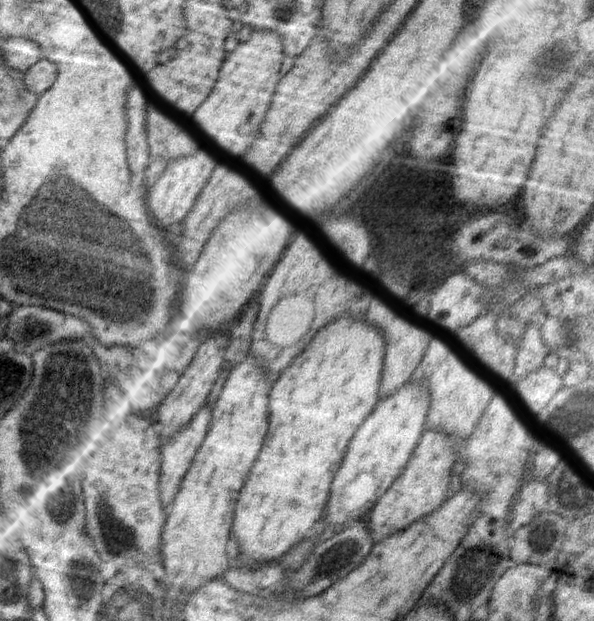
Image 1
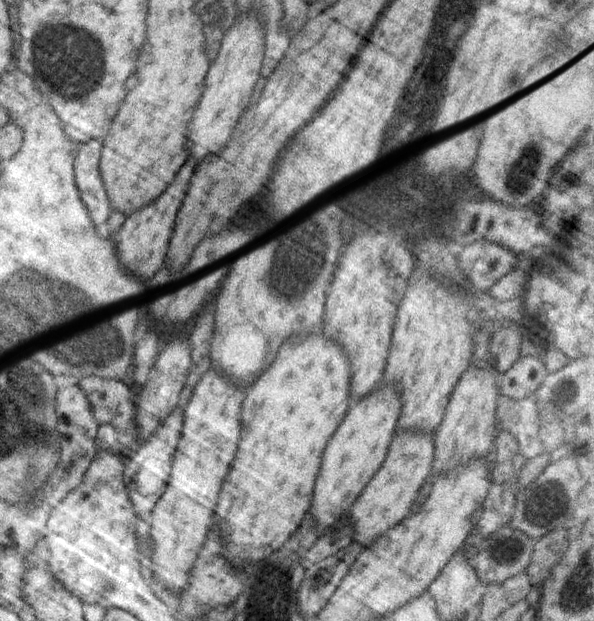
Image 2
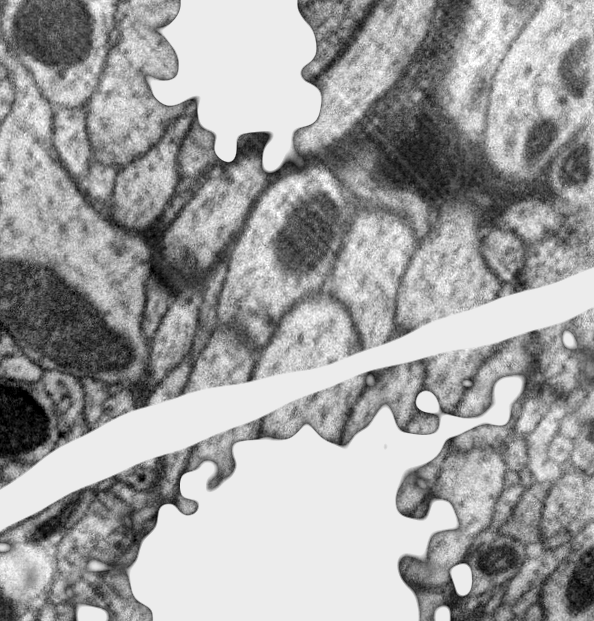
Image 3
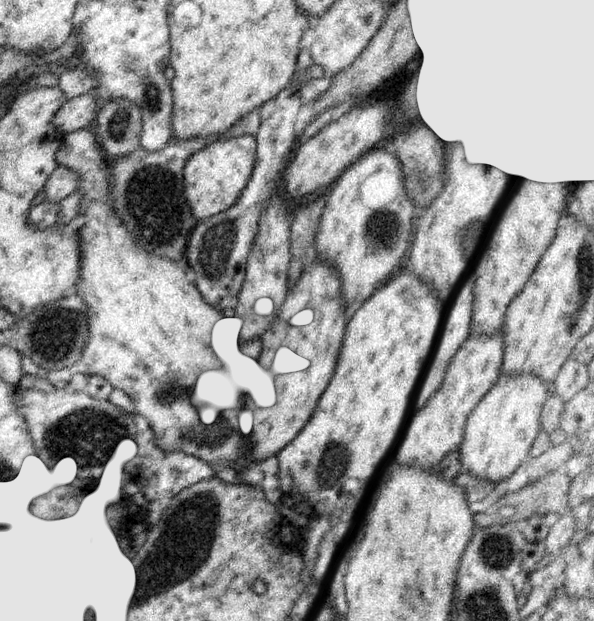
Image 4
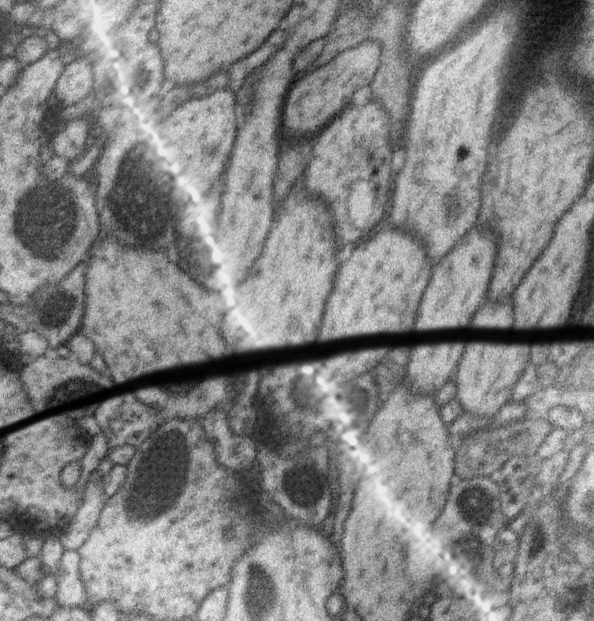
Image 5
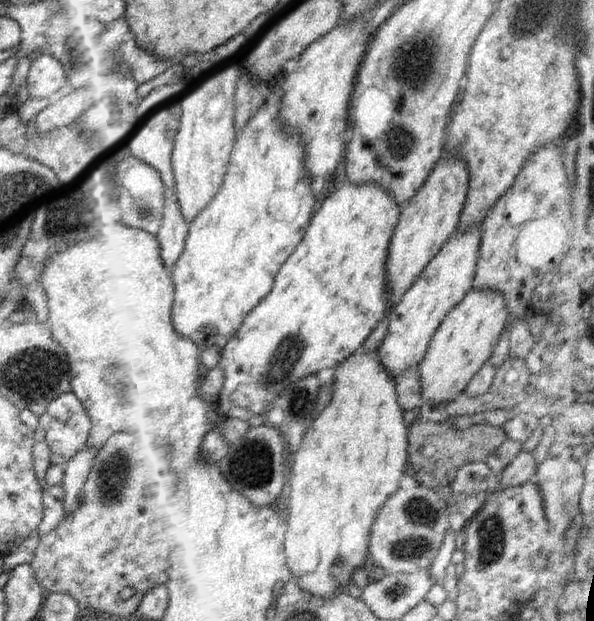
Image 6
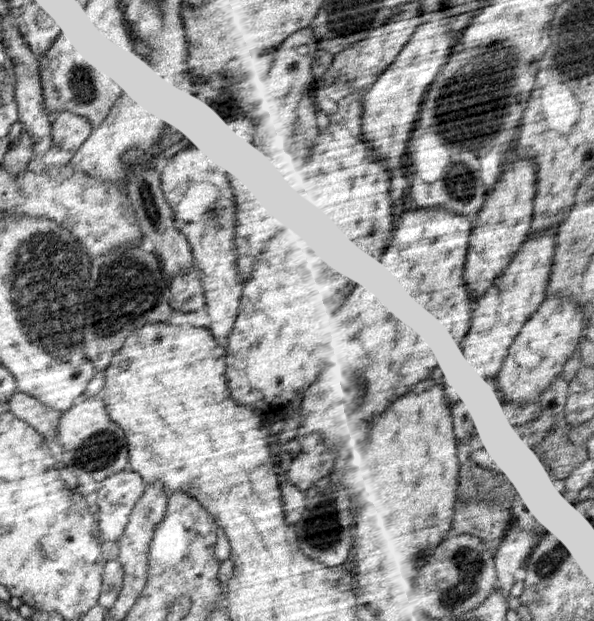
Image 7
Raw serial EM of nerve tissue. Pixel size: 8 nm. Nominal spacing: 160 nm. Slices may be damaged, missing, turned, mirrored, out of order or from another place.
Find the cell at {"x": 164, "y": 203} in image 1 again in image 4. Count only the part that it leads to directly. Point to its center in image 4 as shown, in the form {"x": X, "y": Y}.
{"x": 213, "y": 178}

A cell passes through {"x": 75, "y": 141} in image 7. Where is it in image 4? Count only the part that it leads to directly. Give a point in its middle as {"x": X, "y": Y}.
{"x": 77, "y": 114}

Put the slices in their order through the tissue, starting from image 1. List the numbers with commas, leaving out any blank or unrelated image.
1, 2, 3, 4, 5, 6, 7

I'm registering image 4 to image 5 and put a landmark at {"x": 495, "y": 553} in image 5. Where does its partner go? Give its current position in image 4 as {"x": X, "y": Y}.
{"x": 516, "y": 596}

